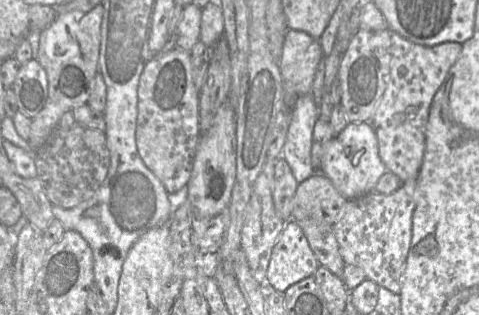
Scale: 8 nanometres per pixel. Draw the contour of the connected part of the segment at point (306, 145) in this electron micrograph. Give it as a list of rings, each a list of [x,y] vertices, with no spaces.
[[[312,94],[300,95],[292,113],[285,143],[278,158],[284,158],[298,183],[316,173],[311,163],[312,136],[319,119],[319,106]]]

